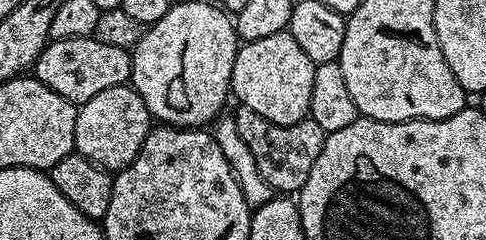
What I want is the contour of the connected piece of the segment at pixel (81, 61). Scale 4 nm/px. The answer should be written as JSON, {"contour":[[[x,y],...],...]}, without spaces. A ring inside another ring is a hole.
{"contour":[[[92,36],[50,40],[35,65],[35,79],[78,106],[95,98],[95,94],[103,94],[103,90],[111,90],[111,86],[128,85],[132,74],[133,58],[130,49],[106,46]]]}

